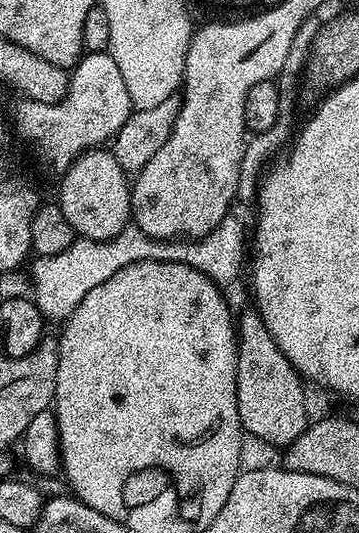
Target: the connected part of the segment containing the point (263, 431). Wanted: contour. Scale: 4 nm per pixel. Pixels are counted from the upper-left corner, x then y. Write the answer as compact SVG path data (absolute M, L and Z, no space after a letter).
M243 311L237 317L237 411L244 434L251 434L276 447L286 447L301 435L309 424L307 397L299 373L285 359L273 335L258 312Z

